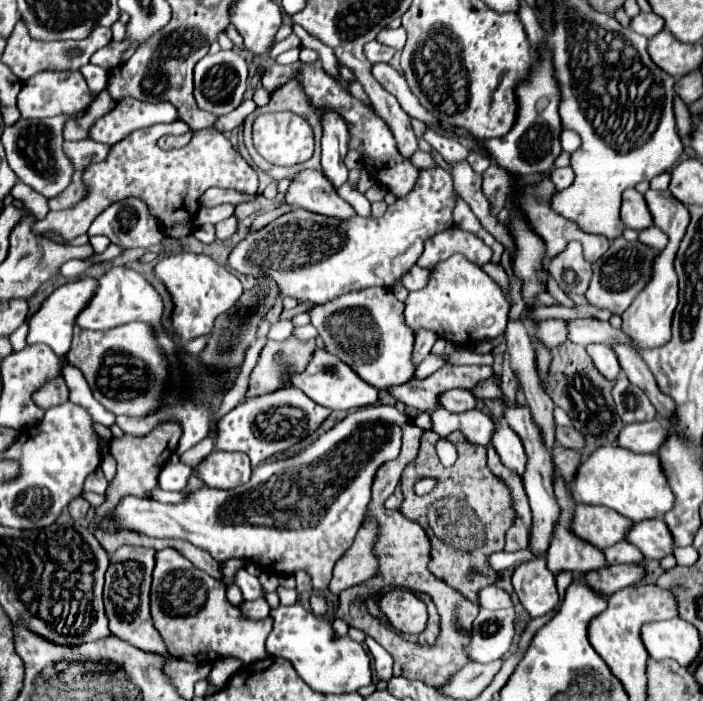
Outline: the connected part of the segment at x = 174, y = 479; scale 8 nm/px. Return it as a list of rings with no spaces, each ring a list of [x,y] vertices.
[[[168,463],[160,473],[160,489],[182,491],[192,475],[192,469],[184,463]]]

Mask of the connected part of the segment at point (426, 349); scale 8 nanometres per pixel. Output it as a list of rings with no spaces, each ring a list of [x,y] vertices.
[[[416,333],[416,341],[414,341],[414,349],[412,349],[412,365],[422,363],[422,359],[430,353],[436,339],[438,337],[434,337],[434,333]]]

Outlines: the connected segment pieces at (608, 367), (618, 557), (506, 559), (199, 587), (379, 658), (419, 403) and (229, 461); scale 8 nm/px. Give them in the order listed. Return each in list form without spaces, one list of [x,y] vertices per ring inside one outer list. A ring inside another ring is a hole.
[[[594,343],[594,345],[588,345],[588,353],[594,361],[594,365],[598,365],[598,371],[614,381],[620,373],[620,363],[618,363],[618,357],[614,353],[614,349],[610,349],[610,345],[602,345],[602,343]]]
[[[620,541],[620,545],[614,545],[612,549],[604,549],[604,553],[606,553],[606,559],[610,561],[610,565],[612,563],[638,563],[638,561],[642,563],[644,561],[642,551],[628,541]]]
[[[526,549],[526,551],[516,551],[516,553],[504,553],[504,551],[500,551],[500,553],[494,553],[492,557],[490,557],[490,565],[494,567],[494,569],[508,569],[510,565],[518,565],[518,563],[522,563],[522,561],[530,561],[530,559],[534,559],[536,555],[530,551],[530,549]]]
[[[168,547],[156,553],[150,609],[156,629],[162,633],[172,657],[176,659],[212,663],[220,657],[236,657],[244,665],[250,665],[266,657],[264,643],[272,631],[274,619],[270,615],[260,621],[246,619],[240,607],[228,603],[226,585],[196,569],[176,549]]]
[[[366,635],[366,641],[364,643],[368,645],[368,649],[372,653],[374,669],[376,669],[378,679],[390,681],[390,677],[392,677],[392,657],[390,657],[390,653],[382,645],[378,645],[370,635]]]
[[[444,365],[422,381],[414,379],[414,381],[408,381],[408,383],[398,385],[388,391],[396,401],[402,401],[404,405],[414,407],[418,411],[432,413],[438,407],[438,397],[444,391],[448,391],[448,389],[468,389],[470,391],[484,379],[492,377],[492,373],[494,373],[492,367],[486,367],[486,365],[482,365],[482,367]]]
[[[212,451],[196,471],[208,487],[216,489],[234,489],[244,485],[252,475],[248,455],[226,451]]]

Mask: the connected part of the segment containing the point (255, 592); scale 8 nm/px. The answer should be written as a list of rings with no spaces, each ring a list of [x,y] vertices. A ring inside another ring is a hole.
[[[240,567],[240,571],[234,575],[234,583],[240,587],[240,591],[242,591],[242,595],[244,595],[246,601],[254,601],[254,599],[264,597],[262,595],[264,589],[262,589],[258,577],[256,575],[250,575],[244,567]]]

